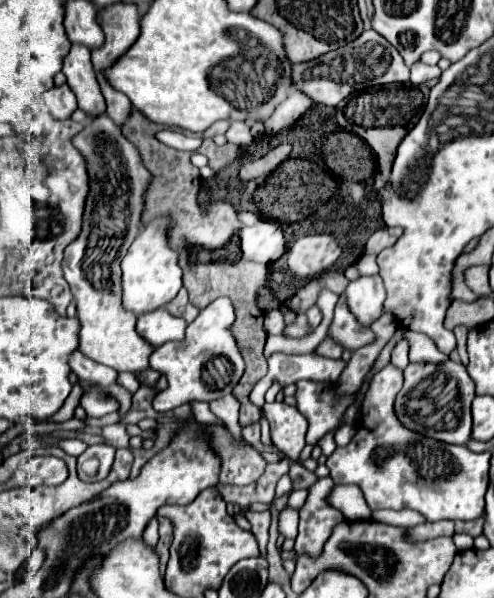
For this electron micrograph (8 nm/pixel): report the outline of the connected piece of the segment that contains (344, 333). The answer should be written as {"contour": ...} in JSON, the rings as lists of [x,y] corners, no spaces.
{"contour":[[[344,294],[340,296],[338,304],[336,304],[336,312],[334,312],[334,322],[330,324],[328,336],[340,344],[342,348],[354,352],[366,344],[370,344],[374,340],[374,332],[370,328],[364,328],[348,310],[346,306],[346,298]]]}

